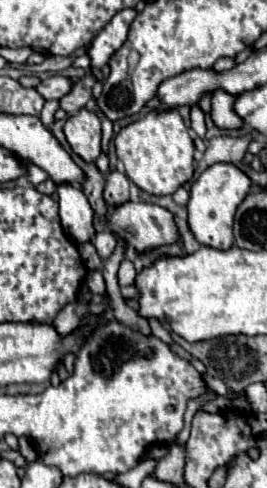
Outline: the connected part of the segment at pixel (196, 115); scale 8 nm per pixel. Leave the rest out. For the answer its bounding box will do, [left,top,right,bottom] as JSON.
[190,104,205,141]

